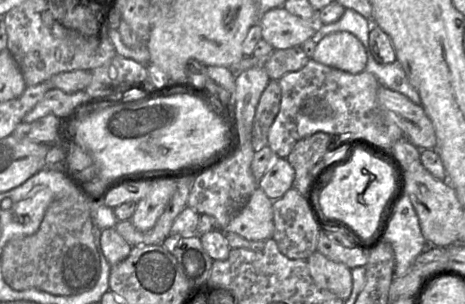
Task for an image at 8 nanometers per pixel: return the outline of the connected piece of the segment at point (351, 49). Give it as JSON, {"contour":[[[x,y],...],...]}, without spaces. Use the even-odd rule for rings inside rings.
{"contour":[[[345,31],[323,37],[317,43],[311,59],[351,74],[363,72],[368,61],[363,44]]]}

